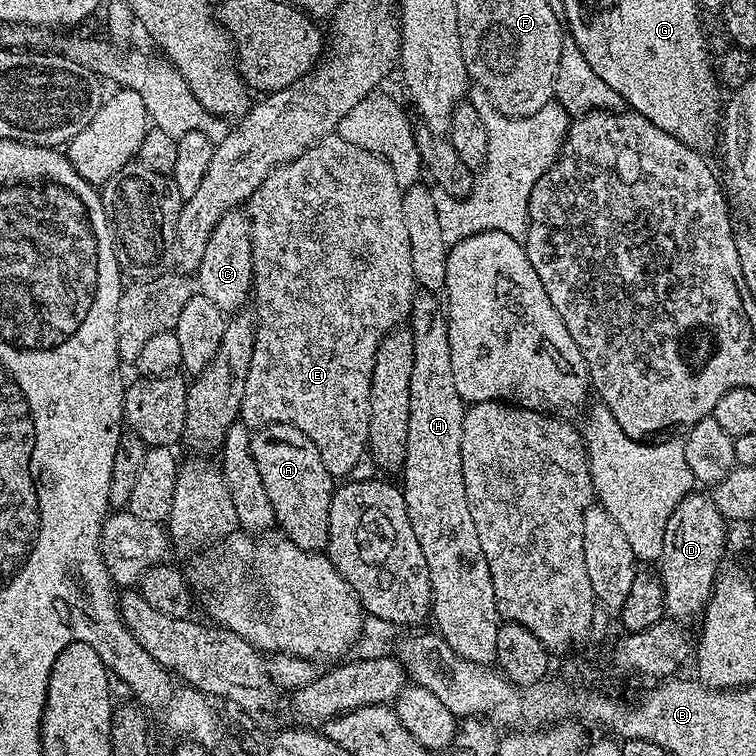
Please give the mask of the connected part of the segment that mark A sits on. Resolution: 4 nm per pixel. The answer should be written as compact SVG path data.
M265 424L252 432L252 453L254 462L258 462L258 474L262 474L262 486L266 486L266 494L270 498L270 506L274 506L276 524L279 531L287 539L307 552L319 552L328 547L328 523L330 522L330 502L334 491L334 477L326 470L322 462L322 454L318 454L318 446L289 424Z

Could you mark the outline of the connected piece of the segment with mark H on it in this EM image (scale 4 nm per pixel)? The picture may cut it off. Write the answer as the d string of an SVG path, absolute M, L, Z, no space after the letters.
M416 294L412 298L412 310L410 313L410 331L414 338L414 370L410 374L410 430L406 434L406 458L402 469L404 484L402 491L406 510L410 518L410 526L414 526L414 538L418 538L418 546L422 546L422 555L426 558L426 566L430 574L432 583L432 611L431 619L436 619L434 625L435 631L462 658L466 658L475 664L484 664L492 666L496 664L496 655L498 654L498 630L502 623L500 611L496 608L496 599L494 598L494 582L490 578L490 566L486 566L486 558L482 554L482 542L478 542L478 529L474 526L474 518L470 514L468 505L468 495L466 486L462 478L462 426L464 425L464 414L466 411L466 402L458 394L457 388L454 387L454 370L450 366L450 342L448 341L448 322L443 311L436 309L433 297L428 294Z

